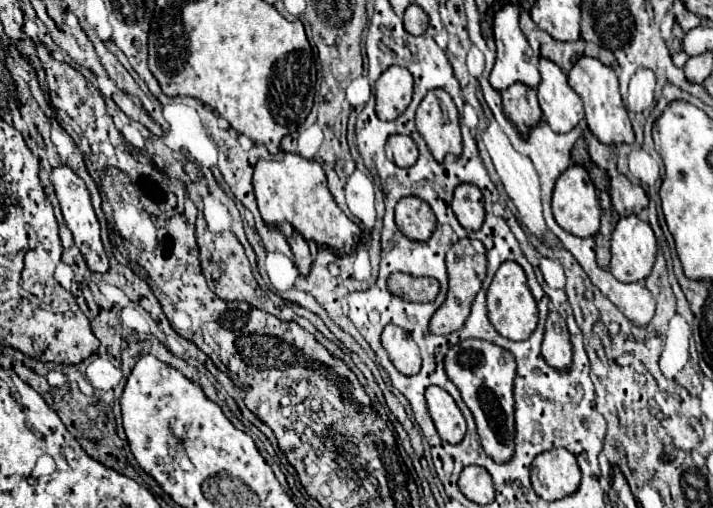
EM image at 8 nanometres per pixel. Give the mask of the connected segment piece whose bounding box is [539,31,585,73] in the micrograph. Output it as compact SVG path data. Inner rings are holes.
M541 31L541 37L539 37L539 43L541 43L541 57L551 59L565 73L573 67L573 59L577 61L583 55L583 47L585 47L583 39L571 41L571 43L567 43L567 41L555 41L553 37L549 37L543 31Z

